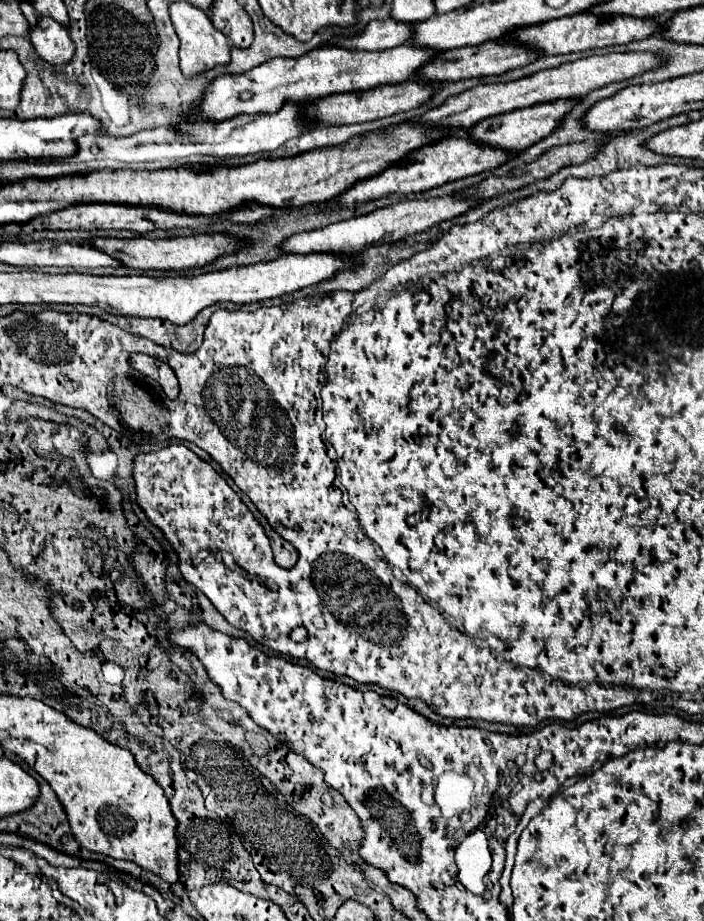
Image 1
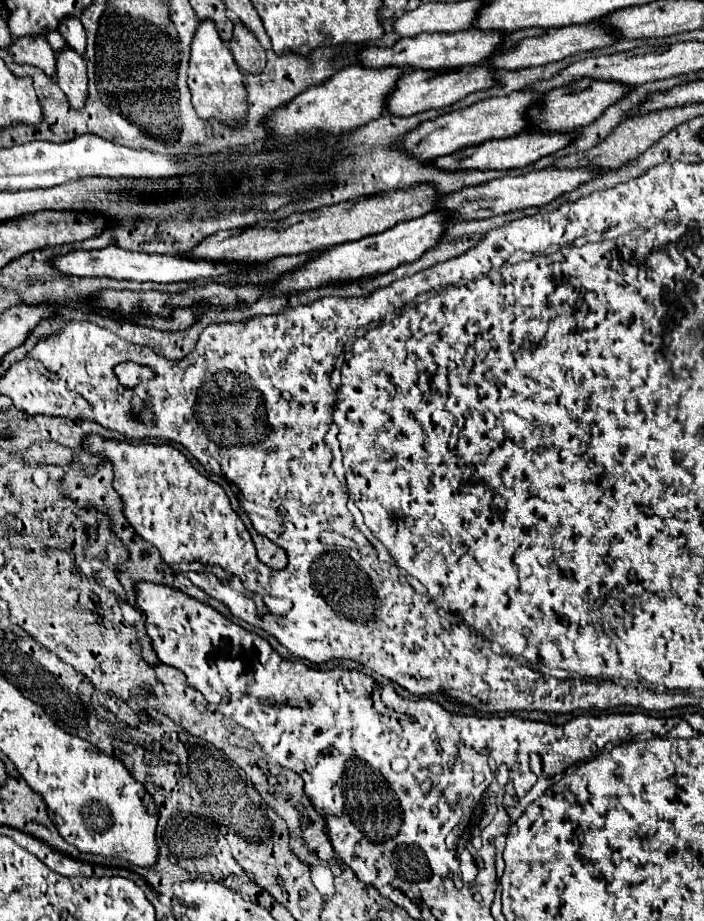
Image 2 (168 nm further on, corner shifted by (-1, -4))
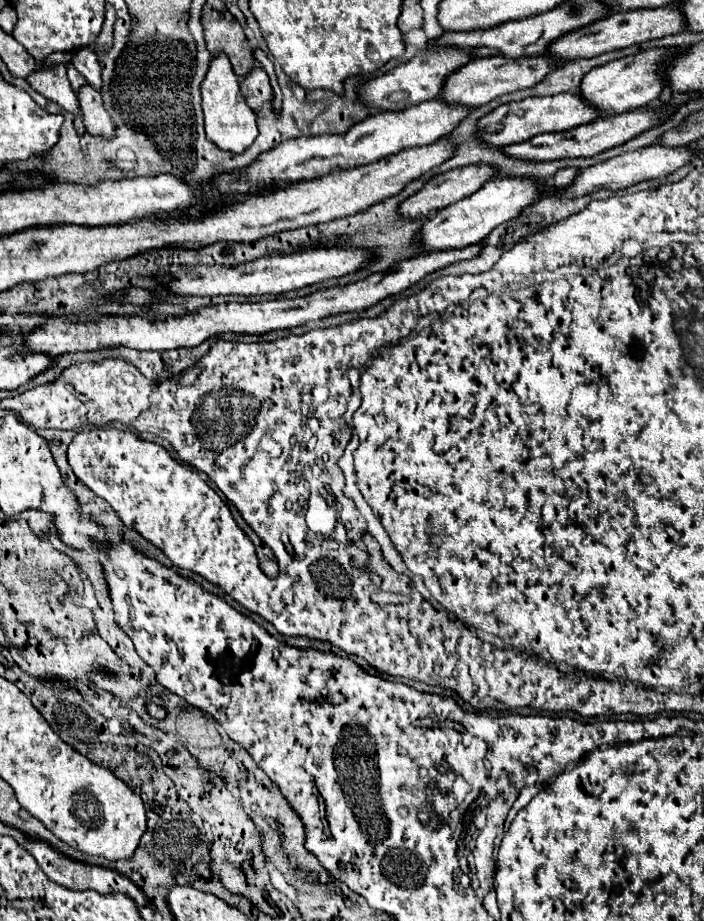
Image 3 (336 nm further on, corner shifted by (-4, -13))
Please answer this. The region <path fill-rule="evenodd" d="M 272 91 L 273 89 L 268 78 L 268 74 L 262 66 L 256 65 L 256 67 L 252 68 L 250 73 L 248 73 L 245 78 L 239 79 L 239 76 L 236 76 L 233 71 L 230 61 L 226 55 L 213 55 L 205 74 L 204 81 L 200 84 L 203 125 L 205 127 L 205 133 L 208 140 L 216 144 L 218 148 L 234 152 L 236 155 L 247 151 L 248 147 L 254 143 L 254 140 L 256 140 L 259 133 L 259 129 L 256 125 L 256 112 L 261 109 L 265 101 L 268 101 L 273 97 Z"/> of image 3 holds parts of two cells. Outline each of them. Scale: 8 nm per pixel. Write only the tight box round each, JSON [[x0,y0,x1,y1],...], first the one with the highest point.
[[200,55,258,155],[239,65,273,113]]

